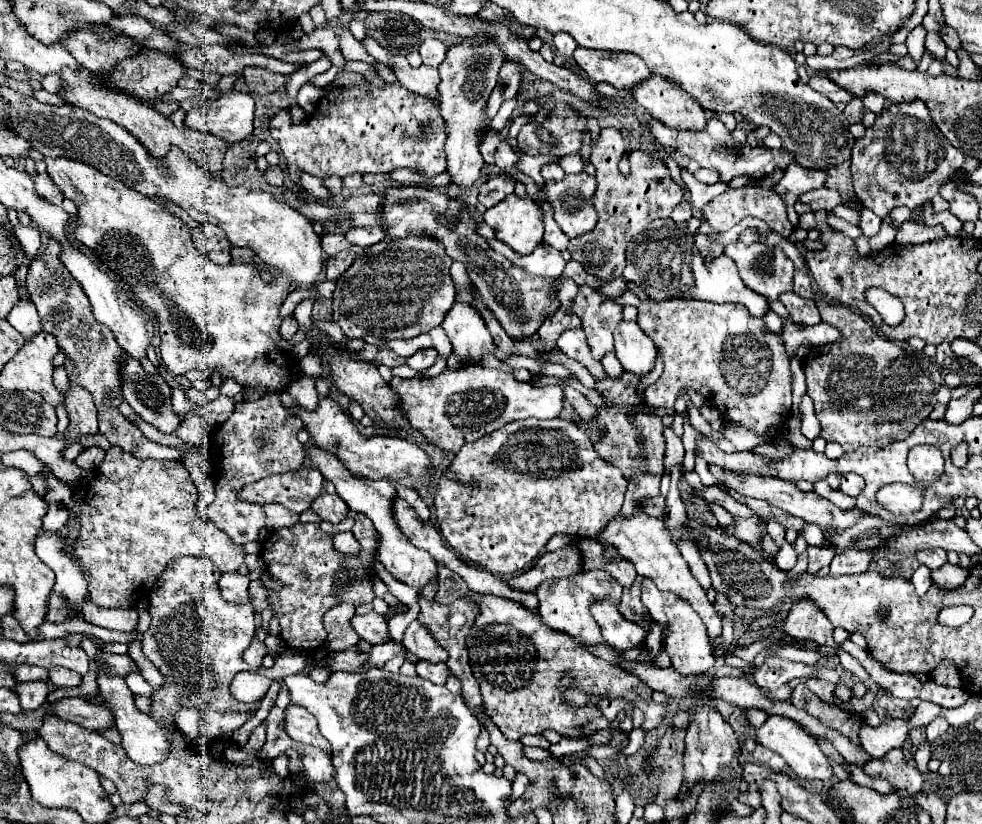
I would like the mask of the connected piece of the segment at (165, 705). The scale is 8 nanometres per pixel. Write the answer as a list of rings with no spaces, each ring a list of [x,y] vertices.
[[[180,556],[174,558],[164,574],[158,578],[152,594],[150,594],[150,630],[142,634],[142,652],[144,656],[166,676],[164,688],[156,690],[152,696],[152,718],[170,728],[174,722],[174,712],[180,708],[196,708],[196,710],[244,710],[246,706],[230,696],[228,688],[232,676],[240,670],[248,670],[242,662],[242,652],[250,646],[254,638],[254,608],[250,604],[232,604],[222,600],[218,592],[220,570],[216,570],[214,562],[200,556]]]

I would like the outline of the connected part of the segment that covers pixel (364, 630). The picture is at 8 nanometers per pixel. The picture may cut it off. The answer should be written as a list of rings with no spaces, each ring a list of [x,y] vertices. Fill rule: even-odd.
[[[374,610],[368,614],[362,614],[362,616],[354,614],[350,618],[350,624],[356,630],[356,634],[370,644],[382,644],[382,642],[390,640],[386,618]]]

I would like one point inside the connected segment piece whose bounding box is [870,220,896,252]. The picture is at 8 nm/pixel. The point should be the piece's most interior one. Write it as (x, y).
(886, 235)

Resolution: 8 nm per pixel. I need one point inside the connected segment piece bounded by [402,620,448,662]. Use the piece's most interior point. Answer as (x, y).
(417, 639)

